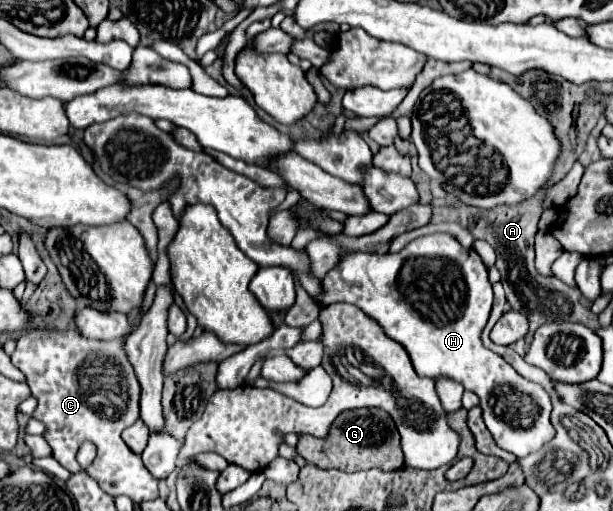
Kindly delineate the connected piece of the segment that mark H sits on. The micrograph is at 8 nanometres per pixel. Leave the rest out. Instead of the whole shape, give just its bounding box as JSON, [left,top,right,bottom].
[316,233,554,457]

